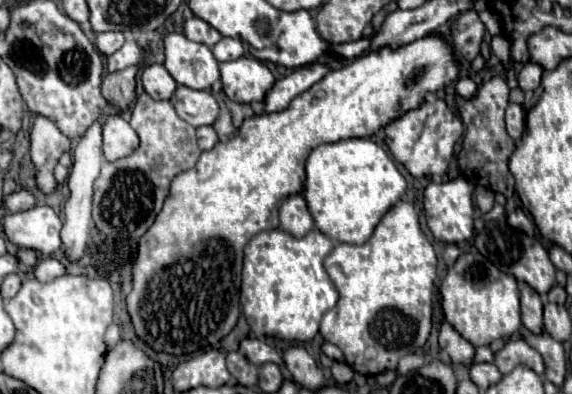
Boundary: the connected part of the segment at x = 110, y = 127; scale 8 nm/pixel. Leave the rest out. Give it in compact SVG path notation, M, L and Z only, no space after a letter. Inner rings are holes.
M108 116L104 120L104 158L116 162L124 156L130 156L138 148L138 136L134 128L122 116Z

